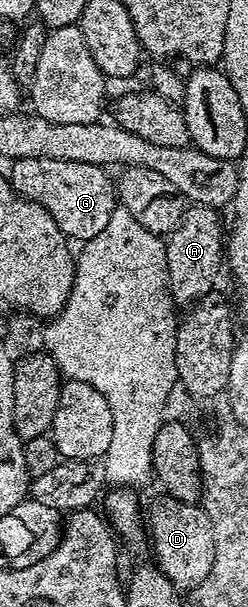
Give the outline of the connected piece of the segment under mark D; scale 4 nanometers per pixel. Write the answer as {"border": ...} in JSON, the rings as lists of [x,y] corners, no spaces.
{"border":[[[165,495],[164,500],[156,500],[146,508],[146,536],[152,539],[152,552],[156,555],[155,567],[170,578],[178,590],[198,586],[210,566],[214,566],[214,526],[200,504],[178,502],[173,496]]]}

